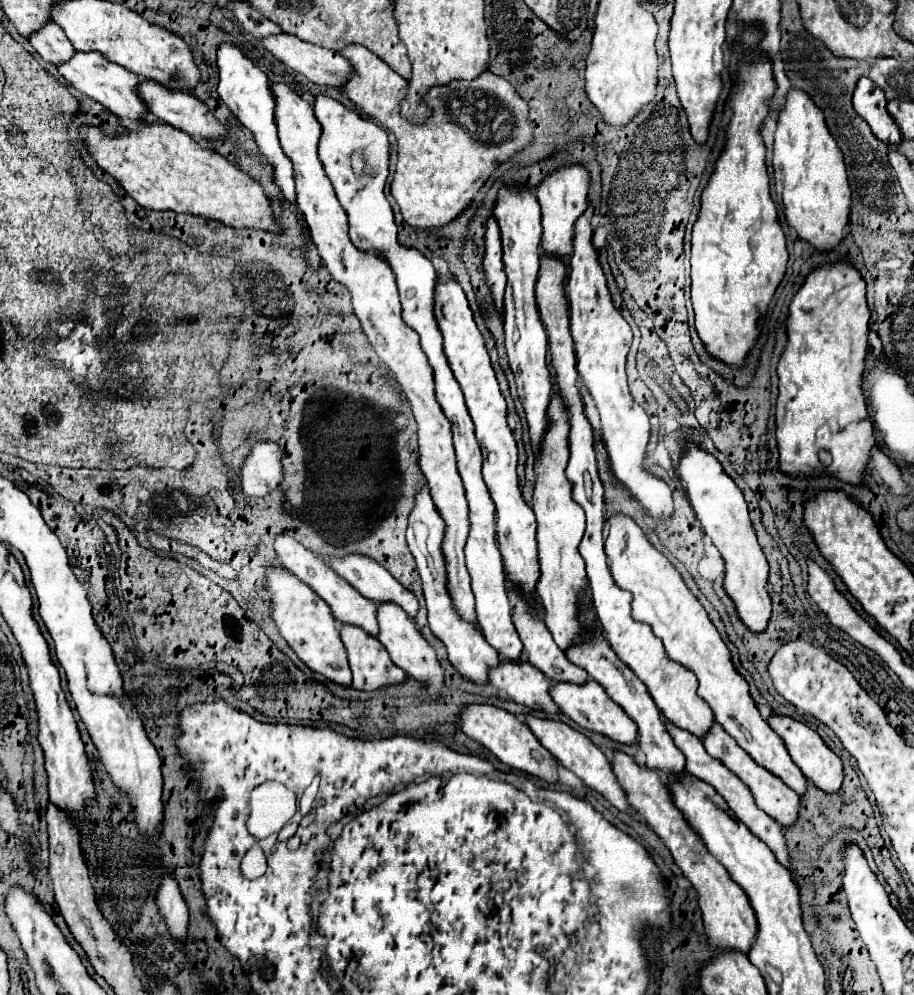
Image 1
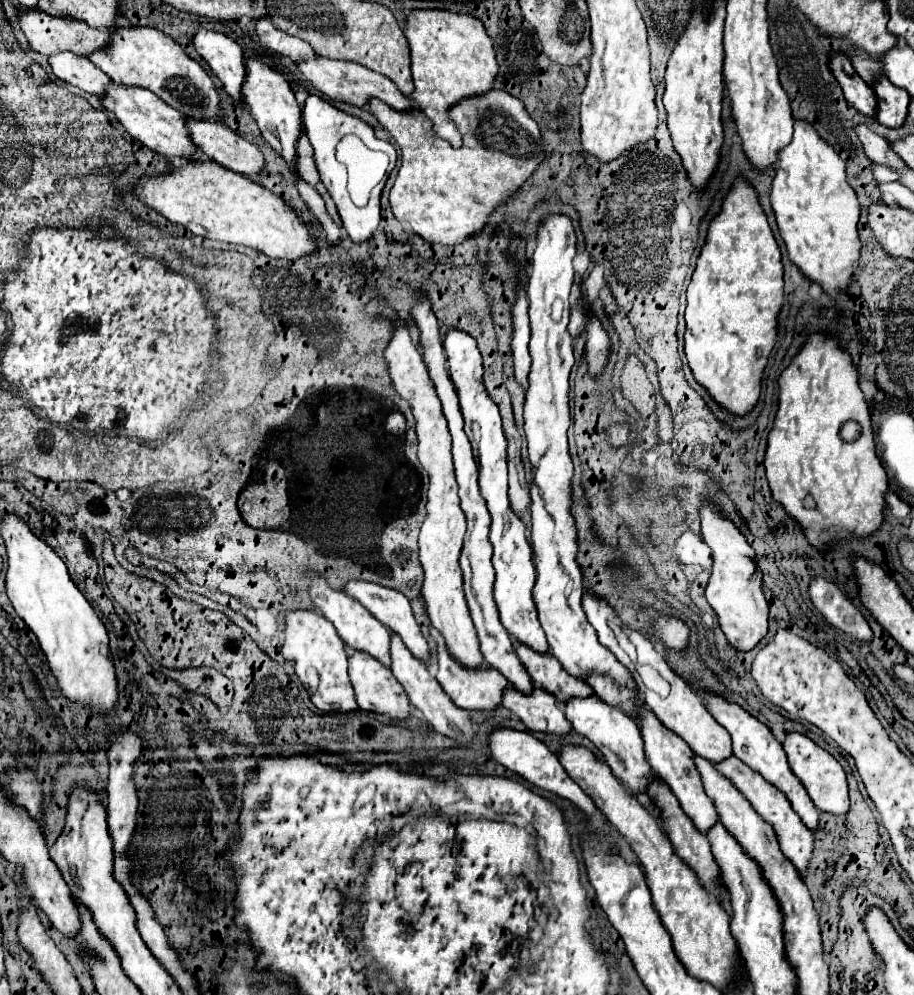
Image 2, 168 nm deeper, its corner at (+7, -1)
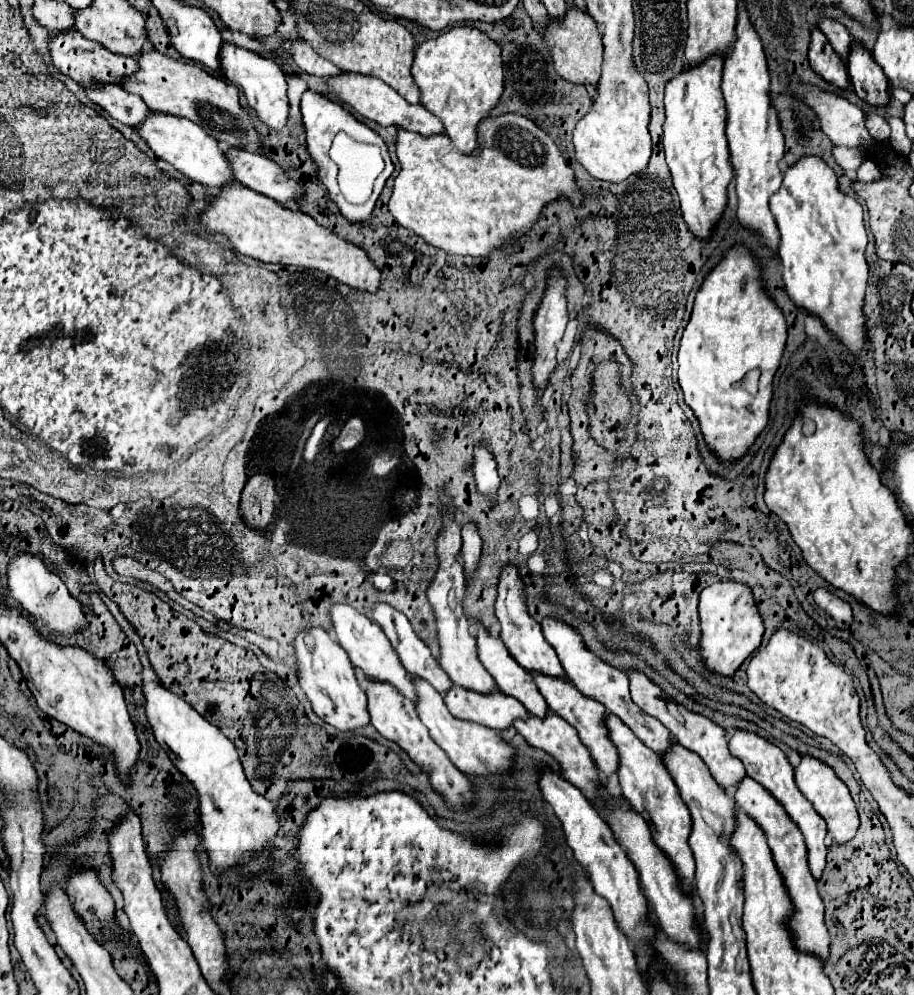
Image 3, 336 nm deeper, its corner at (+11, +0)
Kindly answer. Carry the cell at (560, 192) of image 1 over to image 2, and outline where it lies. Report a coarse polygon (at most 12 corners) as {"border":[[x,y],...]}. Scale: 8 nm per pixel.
{"border":[[537,228],[533,358],[533,598],[549,652],[635,716],[635,682],[581,608],[571,512],[567,332],[577,238]]}

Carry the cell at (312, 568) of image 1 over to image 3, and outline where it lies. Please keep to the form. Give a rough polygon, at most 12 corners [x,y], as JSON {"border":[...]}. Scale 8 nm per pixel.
{"border":[[333,605],[335,639],[369,681],[415,703],[415,685],[375,621]]}

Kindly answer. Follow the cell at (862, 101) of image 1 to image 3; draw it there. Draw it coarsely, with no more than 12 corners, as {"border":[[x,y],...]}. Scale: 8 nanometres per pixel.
{"border":[[819,29],[811,33],[809,63],[825,81],[847,87],[845,63]]}

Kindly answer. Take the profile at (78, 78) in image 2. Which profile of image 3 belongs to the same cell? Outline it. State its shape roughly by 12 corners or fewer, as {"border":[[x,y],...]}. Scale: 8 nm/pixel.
{"border":[[119,85],[85,93],[113,119],[133,129],[151,113],[141,97]]}

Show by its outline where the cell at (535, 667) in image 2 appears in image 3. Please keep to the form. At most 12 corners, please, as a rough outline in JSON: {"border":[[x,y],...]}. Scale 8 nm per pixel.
{"border":[[533,679],[549,709],[573,725],[599,771],[617,773],[607,711],[569,681]]}

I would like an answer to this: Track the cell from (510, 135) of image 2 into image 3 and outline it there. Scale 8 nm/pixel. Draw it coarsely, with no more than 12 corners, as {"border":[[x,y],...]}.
{"border":[[483,119],[475,155],[399,129],[391,215],[489,257],[585,199],[551,137]]}

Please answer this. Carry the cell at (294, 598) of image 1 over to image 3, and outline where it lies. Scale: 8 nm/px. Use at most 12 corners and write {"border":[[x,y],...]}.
{"border":[[319,627],[295,639],[299,683],[339,731],[369,723],[347,653]]}

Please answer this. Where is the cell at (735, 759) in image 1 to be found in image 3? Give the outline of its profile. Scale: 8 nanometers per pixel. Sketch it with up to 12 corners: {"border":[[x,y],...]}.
{"border":[[757,781],[739,809],[763,829],[793,913],[795,949],[829,959],[825,905],[801,831]]}

